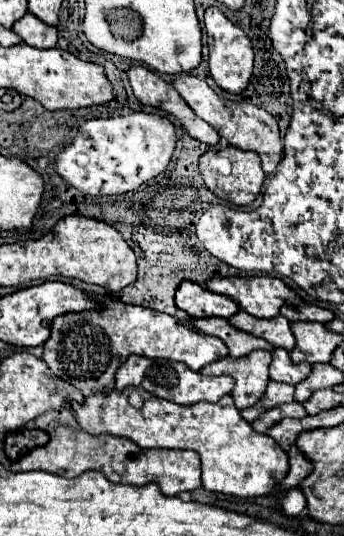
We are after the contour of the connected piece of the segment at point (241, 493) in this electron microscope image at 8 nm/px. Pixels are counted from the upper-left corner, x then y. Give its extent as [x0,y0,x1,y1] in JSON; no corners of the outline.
[70,390,288,498]

